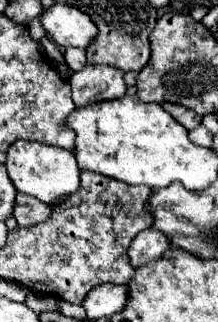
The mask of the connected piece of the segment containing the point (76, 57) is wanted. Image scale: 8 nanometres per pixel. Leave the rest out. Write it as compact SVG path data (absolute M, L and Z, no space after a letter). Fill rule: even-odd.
M67 48L67 52L65 52L65 62L67 62L67 66L69 66L73 72L81 70L81 68L87 64L85 52L83 52L81 48Z

